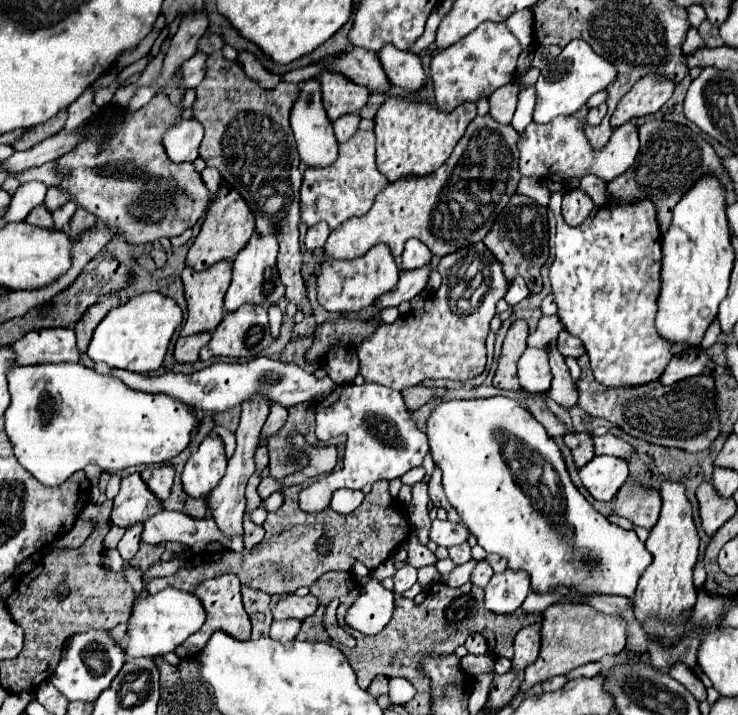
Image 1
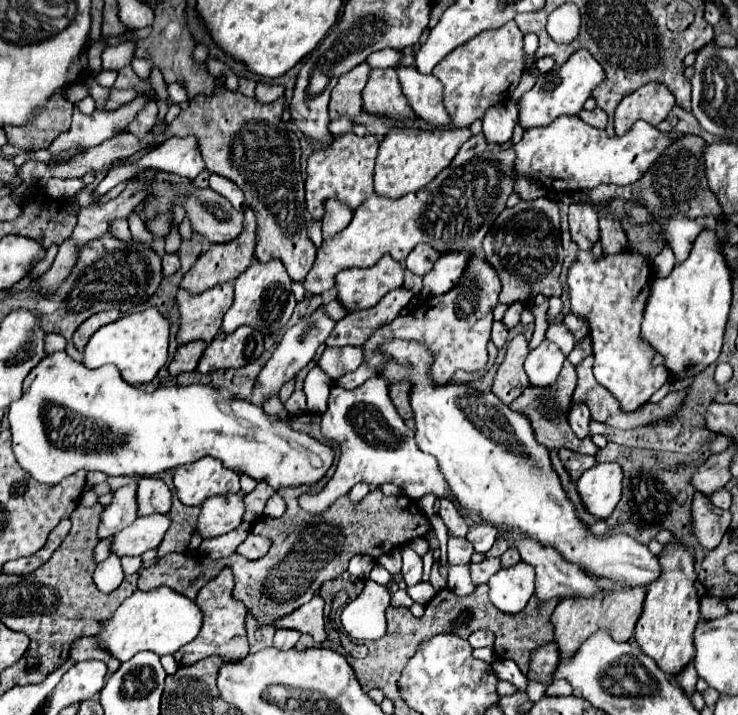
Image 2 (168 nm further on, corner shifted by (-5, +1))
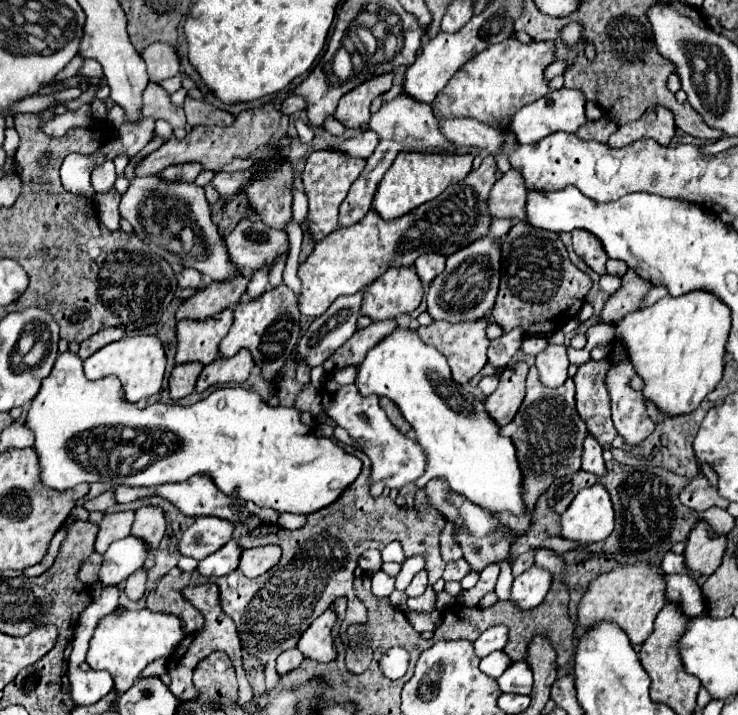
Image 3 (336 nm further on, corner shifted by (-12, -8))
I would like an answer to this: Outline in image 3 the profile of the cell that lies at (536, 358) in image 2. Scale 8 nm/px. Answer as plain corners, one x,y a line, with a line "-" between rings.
548,344
536,356
536,368
540,374
540,382
548,388
558,388
568,378
568,362
566,346

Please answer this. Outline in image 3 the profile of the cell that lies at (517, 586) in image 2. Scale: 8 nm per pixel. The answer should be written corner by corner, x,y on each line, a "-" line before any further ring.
528,568
528,572
522,572
520,576
514,578
512,584
512,602
518,604
522,610
536,608
546,592
550,590
552,584
552,574
544,568

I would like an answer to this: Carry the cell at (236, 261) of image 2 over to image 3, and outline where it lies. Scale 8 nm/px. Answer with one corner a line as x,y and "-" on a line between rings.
238,276
230,282
212,282
206,290
196,292
188,300
184,300
176,312
178,320
208,320
214,314
238,304
244,290
248,286
248,278

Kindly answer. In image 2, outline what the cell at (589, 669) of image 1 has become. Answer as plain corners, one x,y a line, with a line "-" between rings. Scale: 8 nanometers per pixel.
561,679
561,681
553,681
549,687
547,687
547,693
545,695
573,695
573,687
567,679

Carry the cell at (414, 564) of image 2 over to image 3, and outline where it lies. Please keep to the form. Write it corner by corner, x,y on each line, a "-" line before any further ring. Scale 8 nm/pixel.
420,570
420,572
412,578
410,586
408,586
404,592
406,592
406,596
420,596
420,594
424,594
426,588
428,588
428,574
426,574
426,570

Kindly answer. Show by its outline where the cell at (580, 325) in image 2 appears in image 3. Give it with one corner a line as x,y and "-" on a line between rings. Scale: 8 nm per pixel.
628,270
626,276
622,278
622,286
618,288
616,294
606,302
606,308
603,308
599,315
603,323
614,324
620,318
624,318
630,312
636,312
644,294
652,288
646,280
636,276
634,270

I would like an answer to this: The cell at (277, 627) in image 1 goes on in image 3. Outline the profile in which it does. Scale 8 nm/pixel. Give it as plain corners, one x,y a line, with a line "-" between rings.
292,648
288,652
282,652
276,660
276,670
278,674
288,674
292,670
296,670
300,666
300,662
304,660
304,656
298,652
298,648

